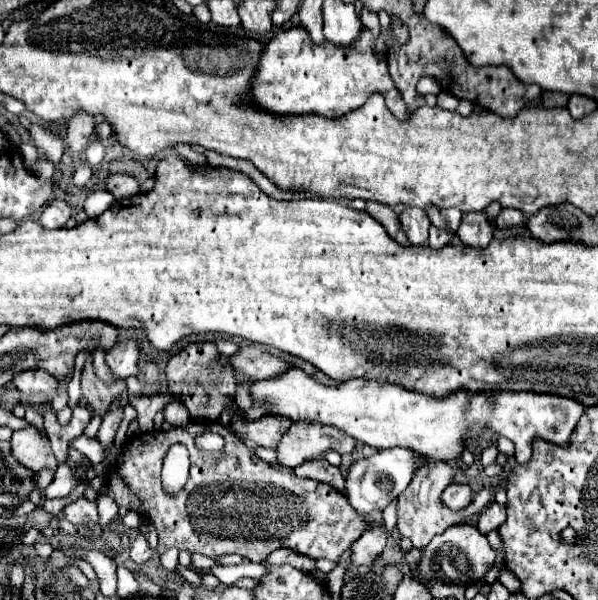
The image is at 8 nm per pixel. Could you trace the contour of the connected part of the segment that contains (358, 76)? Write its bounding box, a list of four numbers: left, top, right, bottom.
[251,26,407,118]

